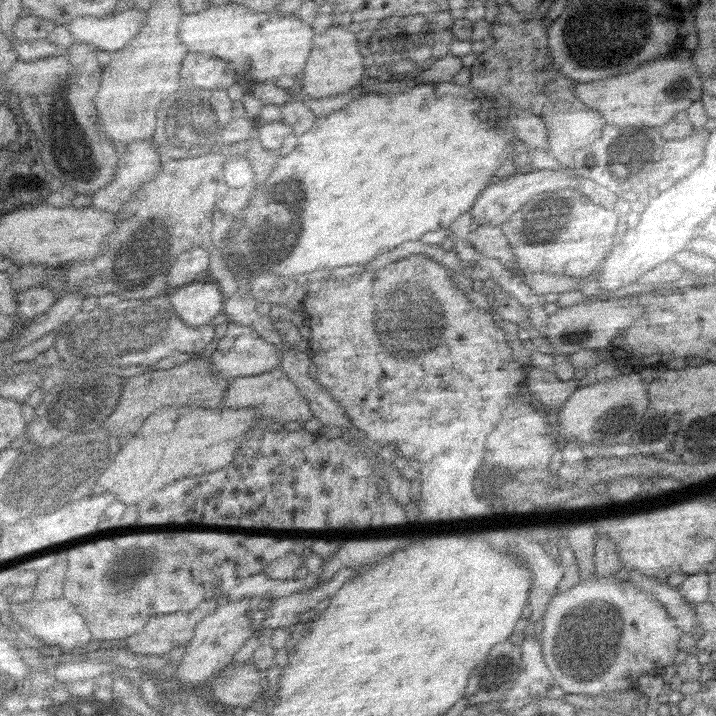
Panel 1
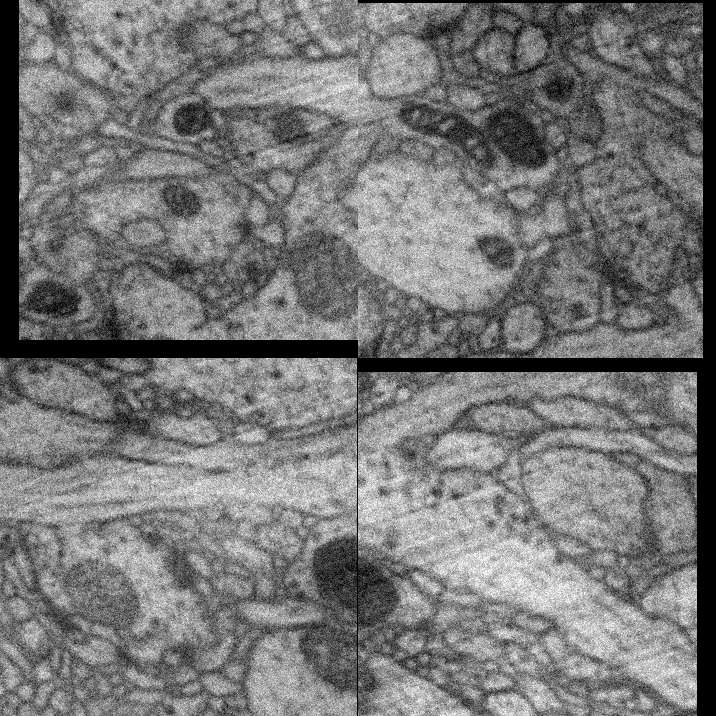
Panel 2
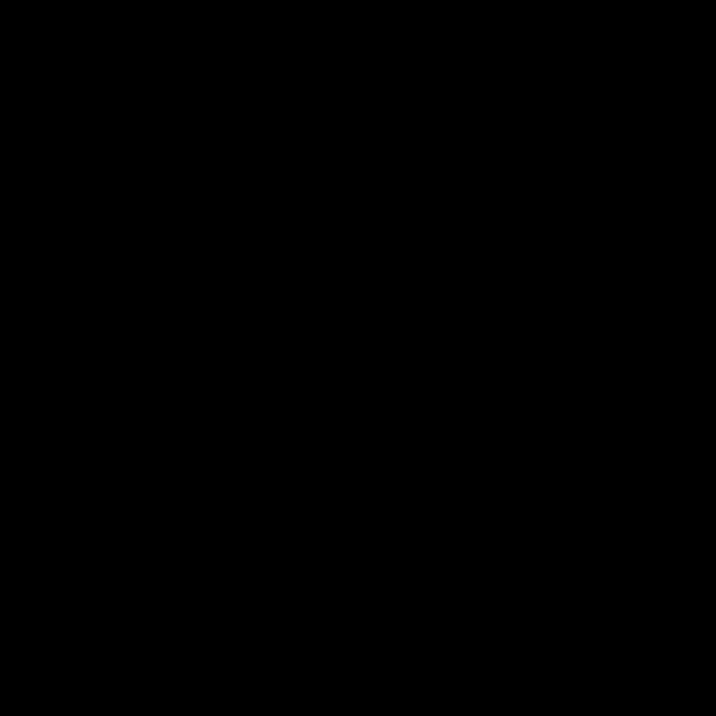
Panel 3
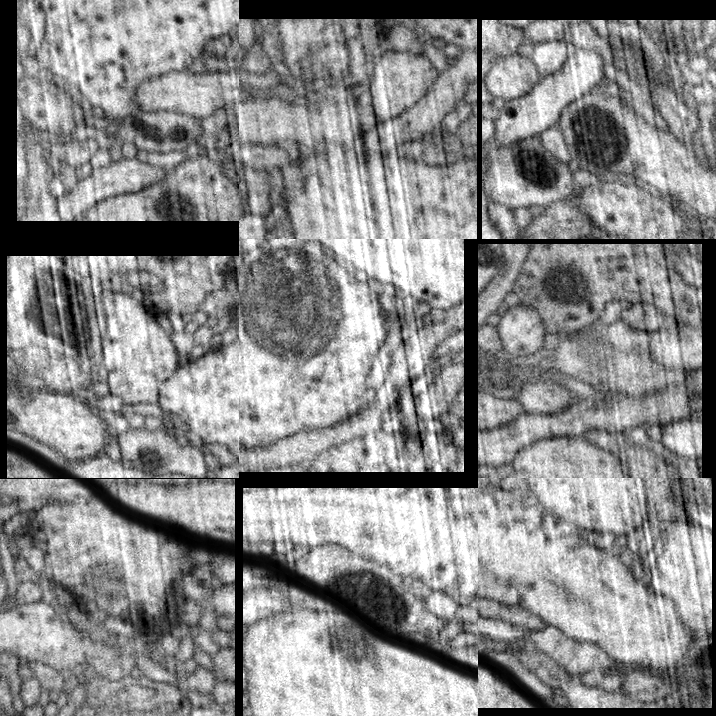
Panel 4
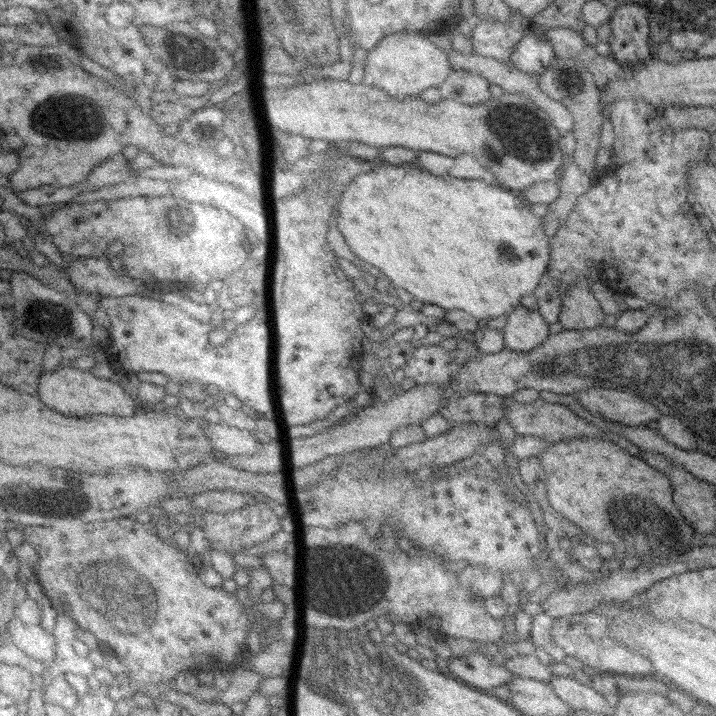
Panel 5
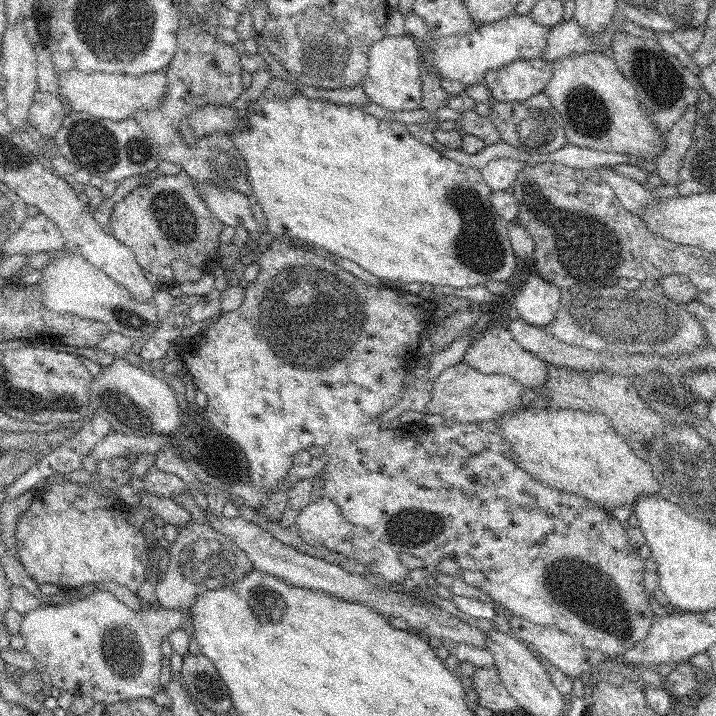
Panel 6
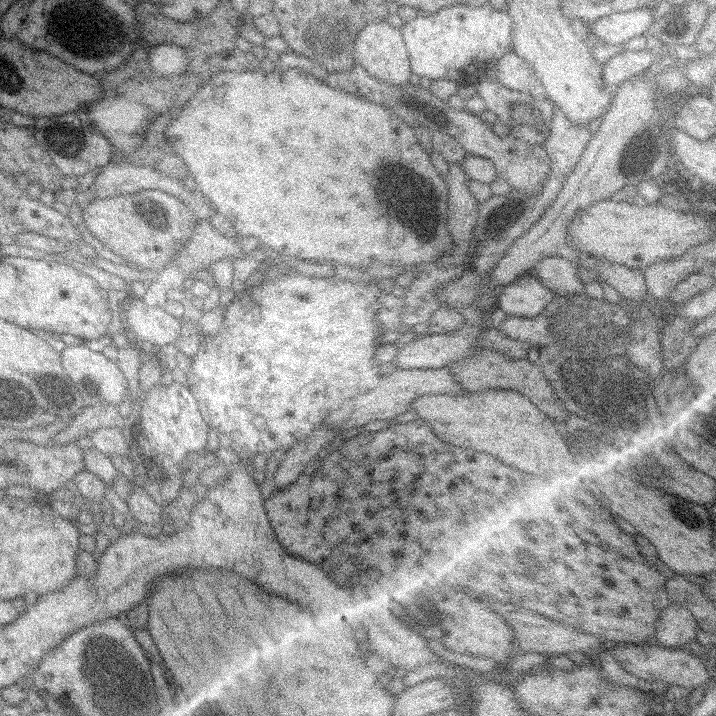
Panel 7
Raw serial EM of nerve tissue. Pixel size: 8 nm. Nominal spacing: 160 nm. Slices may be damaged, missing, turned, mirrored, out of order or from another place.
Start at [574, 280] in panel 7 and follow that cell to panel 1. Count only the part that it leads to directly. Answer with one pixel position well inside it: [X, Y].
[185, 269]

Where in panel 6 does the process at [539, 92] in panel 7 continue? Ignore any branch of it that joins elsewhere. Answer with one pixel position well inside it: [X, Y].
[519, 80]

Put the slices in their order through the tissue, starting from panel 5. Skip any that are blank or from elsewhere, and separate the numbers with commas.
5, 2, 4, 6, 1, 7

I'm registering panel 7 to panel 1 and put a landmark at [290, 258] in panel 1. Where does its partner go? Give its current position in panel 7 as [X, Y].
[433, 260]

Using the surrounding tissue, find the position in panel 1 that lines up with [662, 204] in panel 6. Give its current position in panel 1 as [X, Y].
[56, 219]

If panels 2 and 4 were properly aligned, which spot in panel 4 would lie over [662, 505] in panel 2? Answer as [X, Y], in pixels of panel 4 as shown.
[670, 494]

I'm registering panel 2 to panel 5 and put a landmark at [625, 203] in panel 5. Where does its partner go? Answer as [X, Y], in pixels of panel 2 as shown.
[617, 206]

